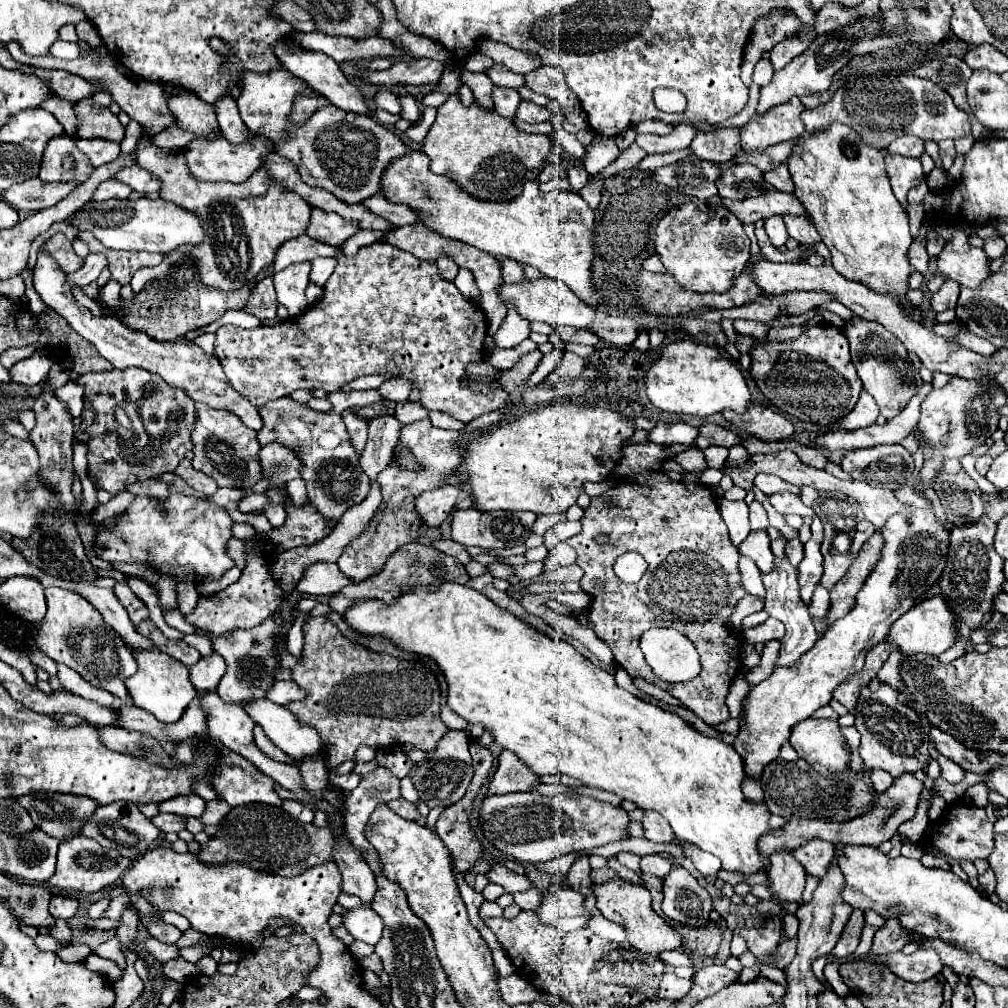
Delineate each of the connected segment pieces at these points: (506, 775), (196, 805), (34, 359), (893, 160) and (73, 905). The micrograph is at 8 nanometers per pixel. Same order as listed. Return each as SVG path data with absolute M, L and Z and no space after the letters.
M503 750L499 756L497 772L489 784L489 794L511 794L511 792L529 792L539 784L539 776L527 768L521 758L513 752Z
M191 794L189 798L171 798L169 802L161 802L161 812L199 818L205 812L205 800L197 794Z
M35 352L29 358L19 360L15 366L11 366L9 374L11 374L13 382L25 384L25 386L35 386L47 378L51 364L53 364L53 360L45 352Z
M885 154L885 168L897 200L907 206L907 192L923 182L923 168L919 158L899 156L899 154Z
M53 896L51 904L49 904L49 912L53 914L53 918L63 918L63 920L73 918L73 914L77 912L77 908L79 908L77 900L63 898L63 896Z

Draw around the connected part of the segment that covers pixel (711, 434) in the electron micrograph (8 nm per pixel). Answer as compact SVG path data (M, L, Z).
M705 424L705 426L701 426L701 434L699 434L695 446L699 450L703 450L707 446L725 446L725 448L729 448L733 444L739 444L741 440L743 438L737 432L731 432L723 426L717 426L717 424Z

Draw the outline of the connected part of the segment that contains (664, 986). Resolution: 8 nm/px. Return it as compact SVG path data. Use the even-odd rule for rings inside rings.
M667 972L661 982L661 998L669 1000L681 1000L693 986L691 978L679 978L673 972Z

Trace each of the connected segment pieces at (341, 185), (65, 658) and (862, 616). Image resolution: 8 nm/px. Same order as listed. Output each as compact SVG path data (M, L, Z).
M273 70L269 74L245 74L243 94L237 100L245 126L255 134L265 134L277 142L277 150L285 154L301 174L301 180L309 186L323 188L337 196L345 204L357 204L381 188L383 172L393 158L405 154L407 146L399 136L379 126L375 120L363 114L345 112L335 106L317 110L305 126L293 126L287 120L299 91L310 88L301 79L289 74L289 70Z
M51 588L45 592L47 614L39 624L31 626L31 632L27 632L25 636L27 642L43 650L55 662L73 668L93 686L105 688L117 698L129 700L129 692L125 690L123 680L129 674L135 674L137 662L133 658L133 652L121 640L121 636L111 626L105 626L101 614L97 614L97 610L83 596L63 588Z
M907 506L905 514L891 516L879 532L885 546L879 562L873 566L863 588L857 592L853 610L845 618L833 622L833 626L829 626L815 646L799 658L799 662L787 668L775 668L767 680L751 686L743 706L745 720L741 722L741 730L733 744L733 748L745 760L747 776L761 776L763 768L777 758L779 748L791 736L793 726L807 720L817 708L827 706L833 690L849 674L861 670L865 664L865 654L887 638L891 624L915 606L915 598L921 592L939 580L947 562L949 528L947 524L939 522L933 506Z

